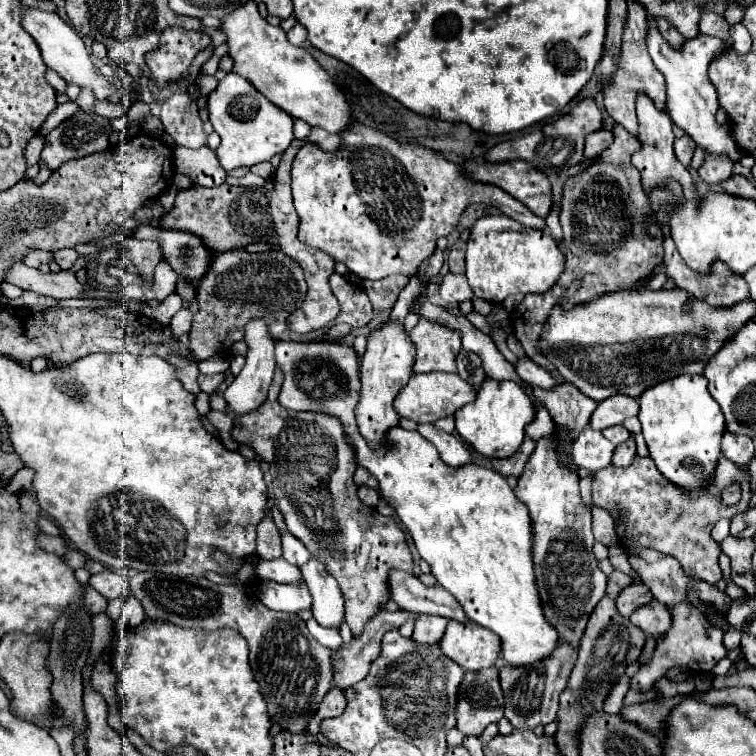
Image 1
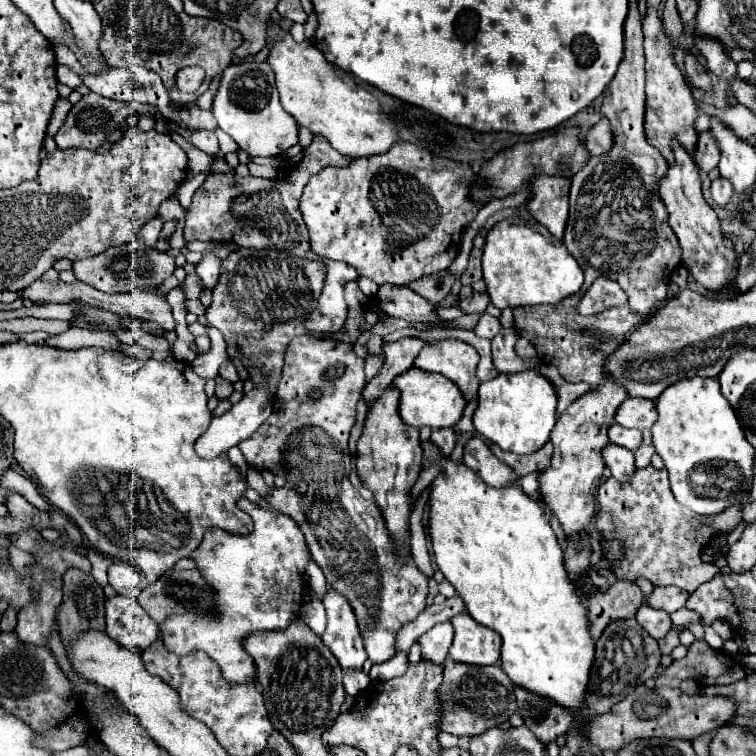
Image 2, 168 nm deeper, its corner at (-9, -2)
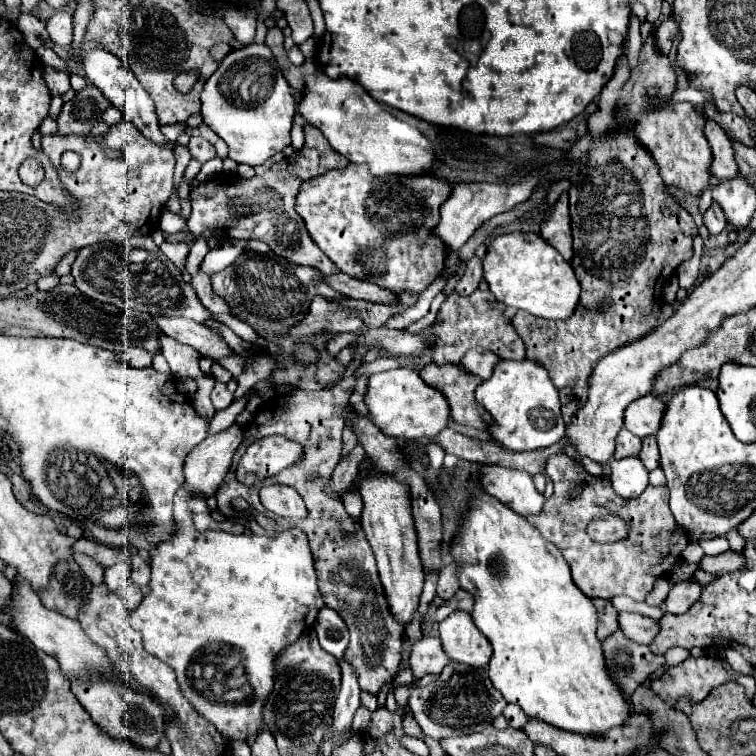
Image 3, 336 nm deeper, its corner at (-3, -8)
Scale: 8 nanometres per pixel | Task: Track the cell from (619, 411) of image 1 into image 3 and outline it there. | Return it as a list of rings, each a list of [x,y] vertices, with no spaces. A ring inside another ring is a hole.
[[[649,394],[631,402],[625,410],[625,428],[635,436],[651,436],[659,430],[659,416],[663,416],[663,400]]]

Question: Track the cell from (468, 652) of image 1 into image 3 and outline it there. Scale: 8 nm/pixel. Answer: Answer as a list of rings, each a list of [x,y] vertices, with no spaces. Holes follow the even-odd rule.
[[[453,612],[439,624],[445,654],[461,664],[483,668],[491,658],[489,640],[475,628],[469,612]]]

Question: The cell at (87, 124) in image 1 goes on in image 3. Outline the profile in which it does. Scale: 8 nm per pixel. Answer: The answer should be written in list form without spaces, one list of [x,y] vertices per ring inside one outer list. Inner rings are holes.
[[[87,84],[71,102],[63,104],[61,114],[57,116],[57,132],[61,136],[91,136],[91,128],[101,122],[101,116],[109,106],[111,104],[107,104],[99,88]]]

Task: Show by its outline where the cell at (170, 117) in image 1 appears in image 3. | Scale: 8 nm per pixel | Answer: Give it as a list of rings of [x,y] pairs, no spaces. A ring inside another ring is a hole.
[[[191,136],[189,150],[191,150],[193,158],[197,158],[201,164],[205,164],[205,162],[209,162],[209,160],[213,160],[217,156],[215,148],[205,138],[199,138],[199,136]]]

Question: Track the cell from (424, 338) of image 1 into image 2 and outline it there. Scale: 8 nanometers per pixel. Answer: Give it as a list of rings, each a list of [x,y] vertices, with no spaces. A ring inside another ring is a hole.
[[[439,340],[435,346],[425,346],[415,360],[417,368],[439,372],[453,380],[467,402],[477,400],[477,364],[477,350],[461,340]]]

